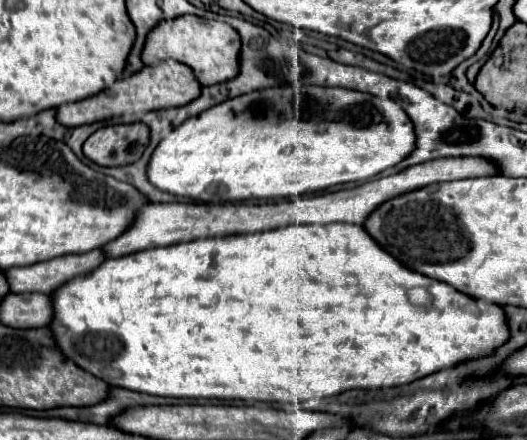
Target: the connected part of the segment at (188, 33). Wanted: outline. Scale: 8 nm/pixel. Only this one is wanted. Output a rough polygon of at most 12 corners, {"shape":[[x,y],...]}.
{"shape":[[199,16],[161,22],[141,60],[173,58],[203,86],[239,74],[241,36]]}

